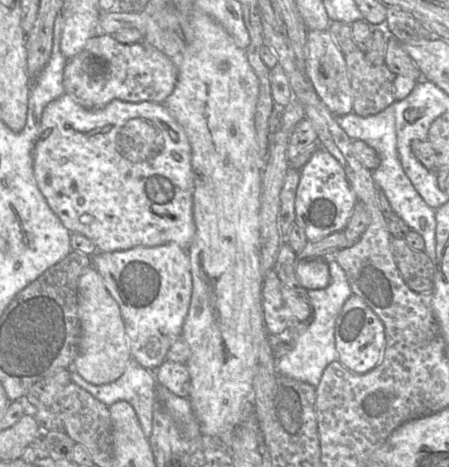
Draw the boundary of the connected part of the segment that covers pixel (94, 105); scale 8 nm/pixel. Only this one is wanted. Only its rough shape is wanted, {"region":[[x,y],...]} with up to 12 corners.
{"region":[[101,32],[68,60],[87,109],[163,103],[177,67],[147,42]]}

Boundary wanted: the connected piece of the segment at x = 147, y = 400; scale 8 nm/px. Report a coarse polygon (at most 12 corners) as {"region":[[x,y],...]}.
{"region":[[131,358],[121,377],[91,384],[73,369],[74,384],[106,407],[129,403],[151,435],[158,384]]}

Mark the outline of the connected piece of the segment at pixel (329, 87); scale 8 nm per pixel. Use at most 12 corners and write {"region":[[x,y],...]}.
{"region":[[308,30],[303,73],[335,116],[352,112],[345,54]]}

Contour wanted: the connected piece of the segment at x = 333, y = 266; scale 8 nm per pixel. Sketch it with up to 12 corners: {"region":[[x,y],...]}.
{"region":[[328,260],[330,284],[308,290],[311,316],[276,369],[313,386],[338,361],[335,324],[354,294]]}

